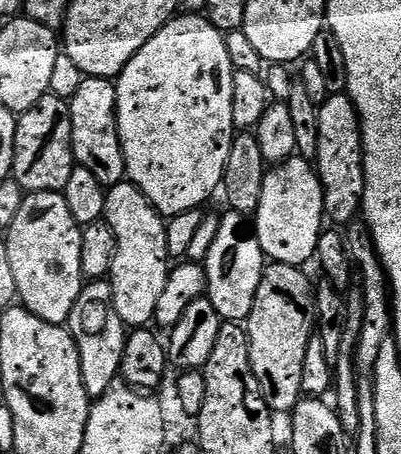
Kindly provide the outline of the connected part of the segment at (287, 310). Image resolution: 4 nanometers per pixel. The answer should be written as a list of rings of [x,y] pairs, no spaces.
[[[271,262],[270,264],[264,265],[261,284],[257,288],[257,300],[253,300],[253,312],[248,316],[245,323],[247,339],[251,342],[249,344],[249,360],[251,361],[251,367],[253,368],[253,376],[257,376],[257,384],[265,396],[265,404],[276,415],[290,415],[294,407],[298,405],[300,399],[304,397],[303,389],[301,388],[301,372],[305,368],[305,352],[307,351],[307,345],[309,344],[311,335],[316,333],[317,330],[316,287],[313,285],[313,282],[311,284],[310,280],[307,279],[305,271],[307,270],[298,266],[290,266],[289,264],[279,262]]]

